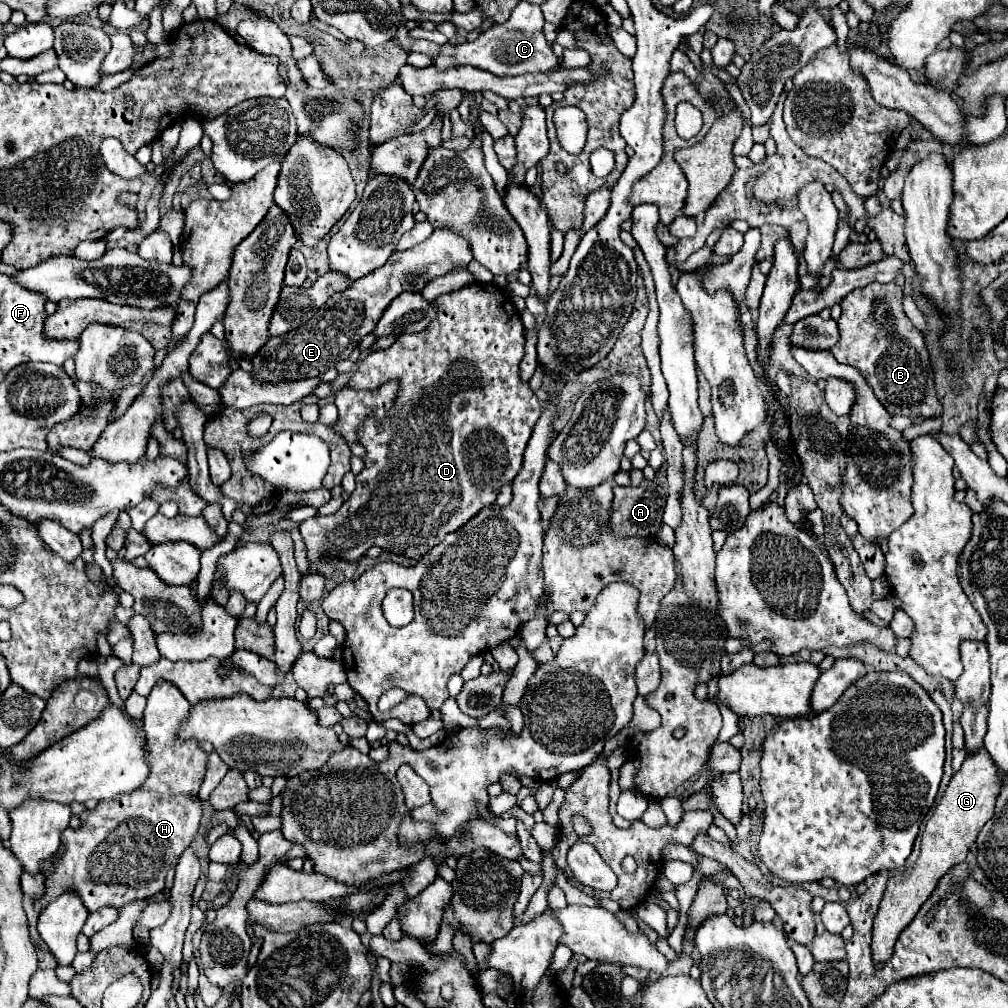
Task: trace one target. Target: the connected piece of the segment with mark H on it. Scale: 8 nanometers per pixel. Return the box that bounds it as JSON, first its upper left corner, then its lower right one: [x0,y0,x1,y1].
[34,682,206,912]

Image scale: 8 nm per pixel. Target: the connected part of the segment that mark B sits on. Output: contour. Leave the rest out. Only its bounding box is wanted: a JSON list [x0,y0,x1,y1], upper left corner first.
[832,282,942,418]

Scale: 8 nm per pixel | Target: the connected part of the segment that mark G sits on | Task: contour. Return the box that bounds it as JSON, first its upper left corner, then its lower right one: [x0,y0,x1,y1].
[872,748,1002,968]

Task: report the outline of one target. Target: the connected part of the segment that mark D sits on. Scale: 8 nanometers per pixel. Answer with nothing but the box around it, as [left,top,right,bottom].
[298,282,540,564]

